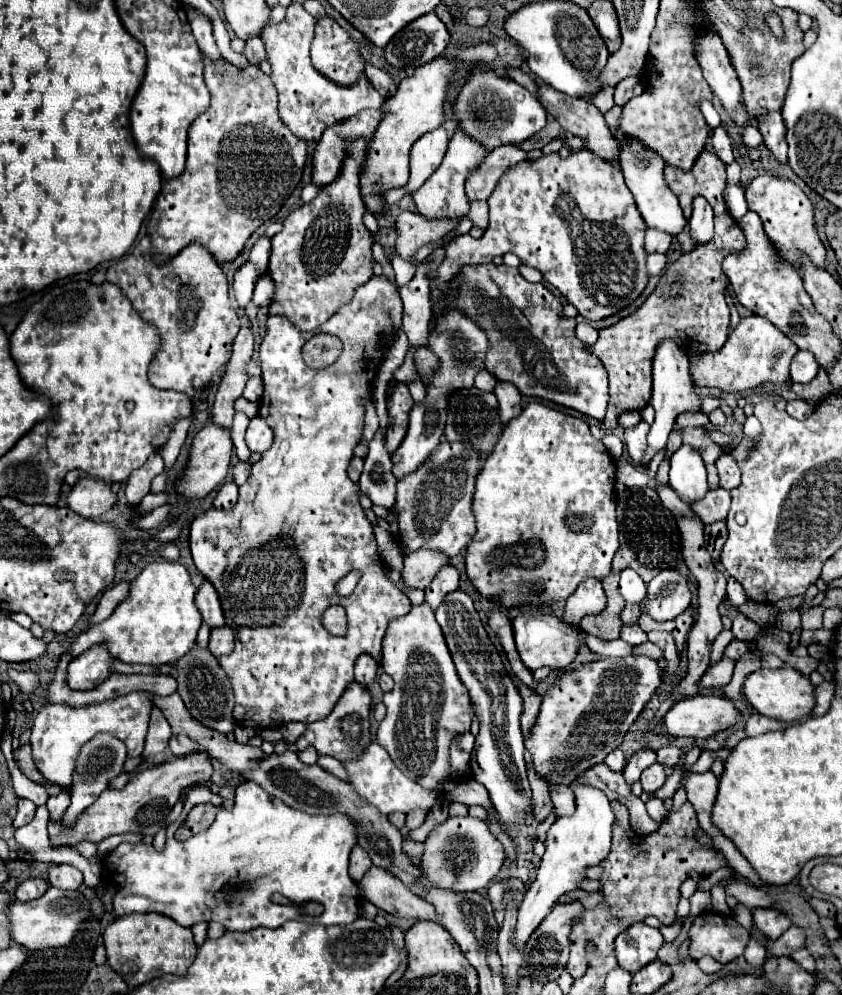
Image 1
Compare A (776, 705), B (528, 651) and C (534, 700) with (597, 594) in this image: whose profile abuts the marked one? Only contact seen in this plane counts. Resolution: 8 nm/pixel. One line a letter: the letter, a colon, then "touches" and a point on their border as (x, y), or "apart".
A: apart
B: touches (567, 622)
C: apart

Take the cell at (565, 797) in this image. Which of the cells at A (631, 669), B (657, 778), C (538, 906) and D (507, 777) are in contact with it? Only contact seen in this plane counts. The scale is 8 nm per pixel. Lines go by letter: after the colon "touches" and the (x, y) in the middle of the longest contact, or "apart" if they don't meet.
A: touches (560, 784)
B: apart
C: touches (574, 803)
D: apart

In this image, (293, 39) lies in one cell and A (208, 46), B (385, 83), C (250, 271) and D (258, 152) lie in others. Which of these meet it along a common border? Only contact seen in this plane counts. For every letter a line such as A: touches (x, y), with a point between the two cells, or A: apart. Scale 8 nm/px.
A: apart
B: touches (374, 87)
C: apart
D: touches (279, 113)

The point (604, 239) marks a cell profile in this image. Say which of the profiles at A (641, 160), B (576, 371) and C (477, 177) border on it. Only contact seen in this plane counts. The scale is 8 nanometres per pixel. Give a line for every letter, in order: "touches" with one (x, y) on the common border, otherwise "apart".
A: touches (633, 195)
B: touches (467, 265)
C: touches (503, 174)

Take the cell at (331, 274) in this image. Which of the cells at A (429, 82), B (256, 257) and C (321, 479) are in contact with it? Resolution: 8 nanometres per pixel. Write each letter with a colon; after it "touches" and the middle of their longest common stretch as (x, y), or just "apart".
A: touches (359, 177)
B: touches (269, 256)
C: touches (345, 303)

